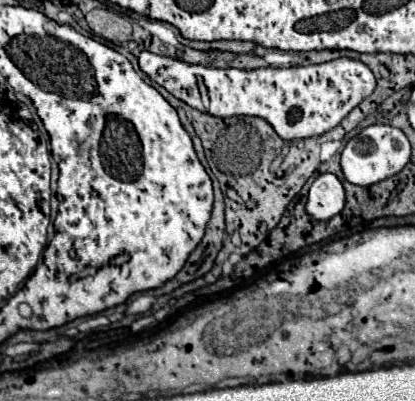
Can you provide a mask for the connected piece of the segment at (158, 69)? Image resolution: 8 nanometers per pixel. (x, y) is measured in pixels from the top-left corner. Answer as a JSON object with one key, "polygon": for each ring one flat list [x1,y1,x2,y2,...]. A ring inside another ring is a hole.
{"polygon":[[153,52,139,54,139,68,175,98,183,100,195,110,211,116,261,116,283,140,301,140,321,136,335,128,355,106,359,106,373,90,375,76,359,60,337,58,313,66,293,68,207,68,199,64,185,64,175,58]]}

